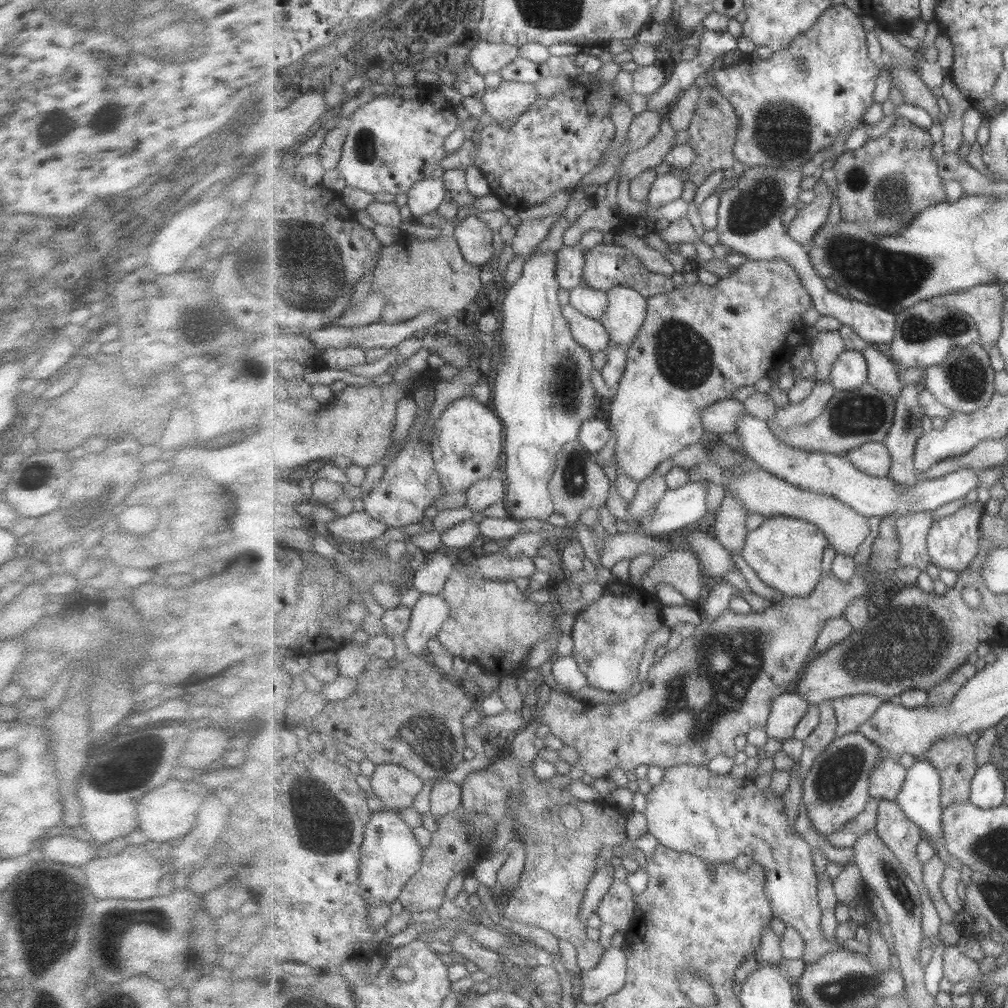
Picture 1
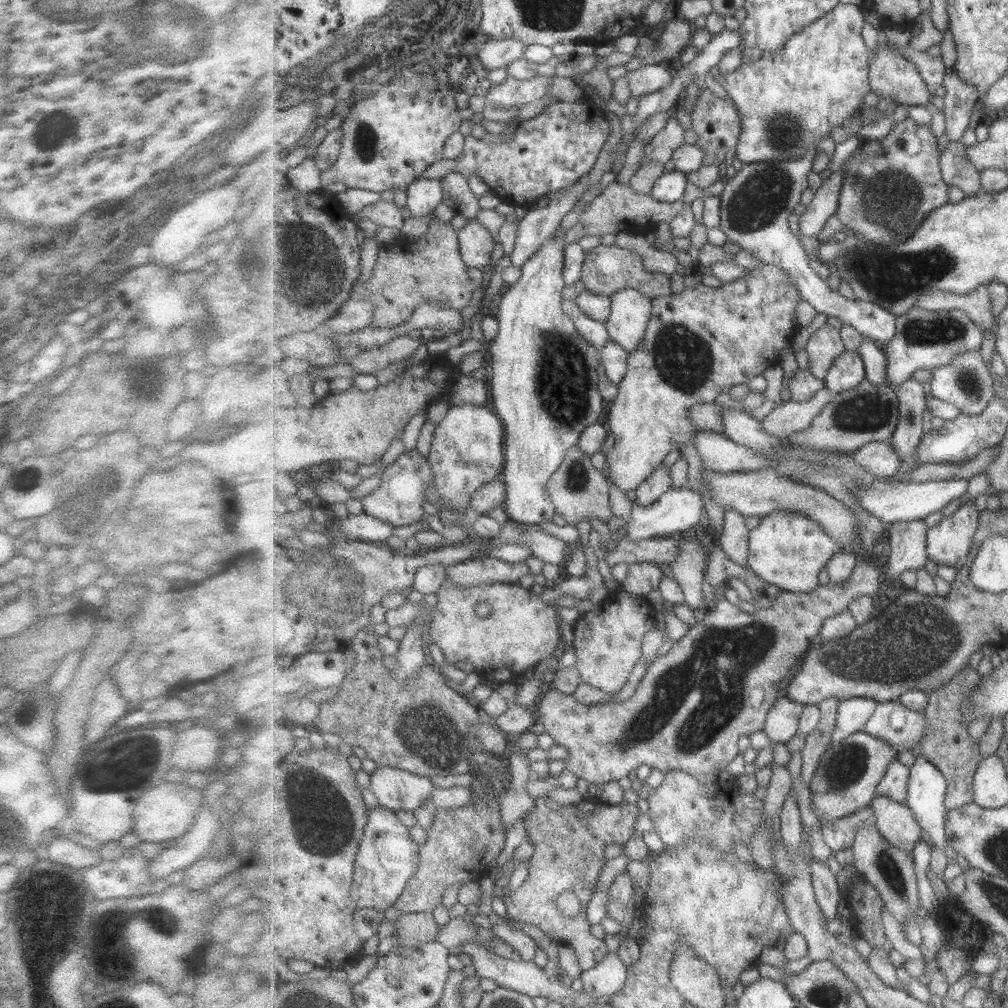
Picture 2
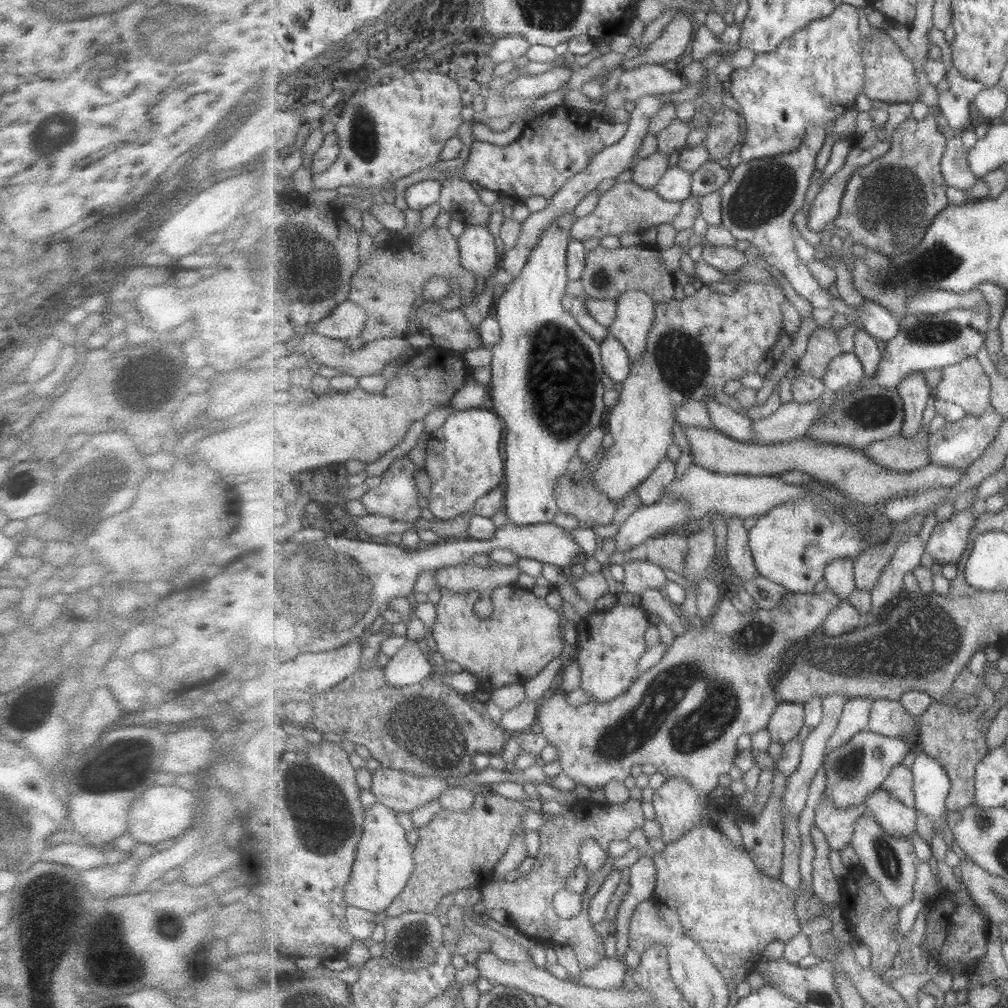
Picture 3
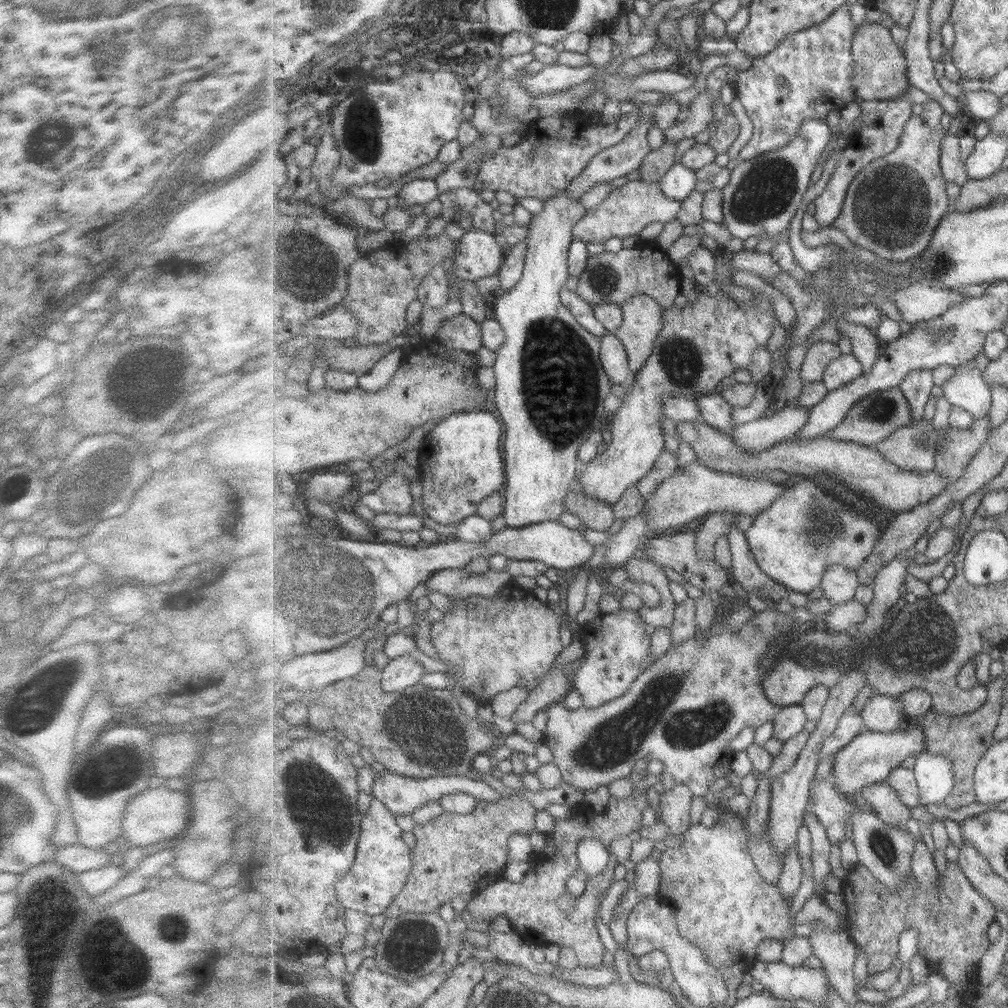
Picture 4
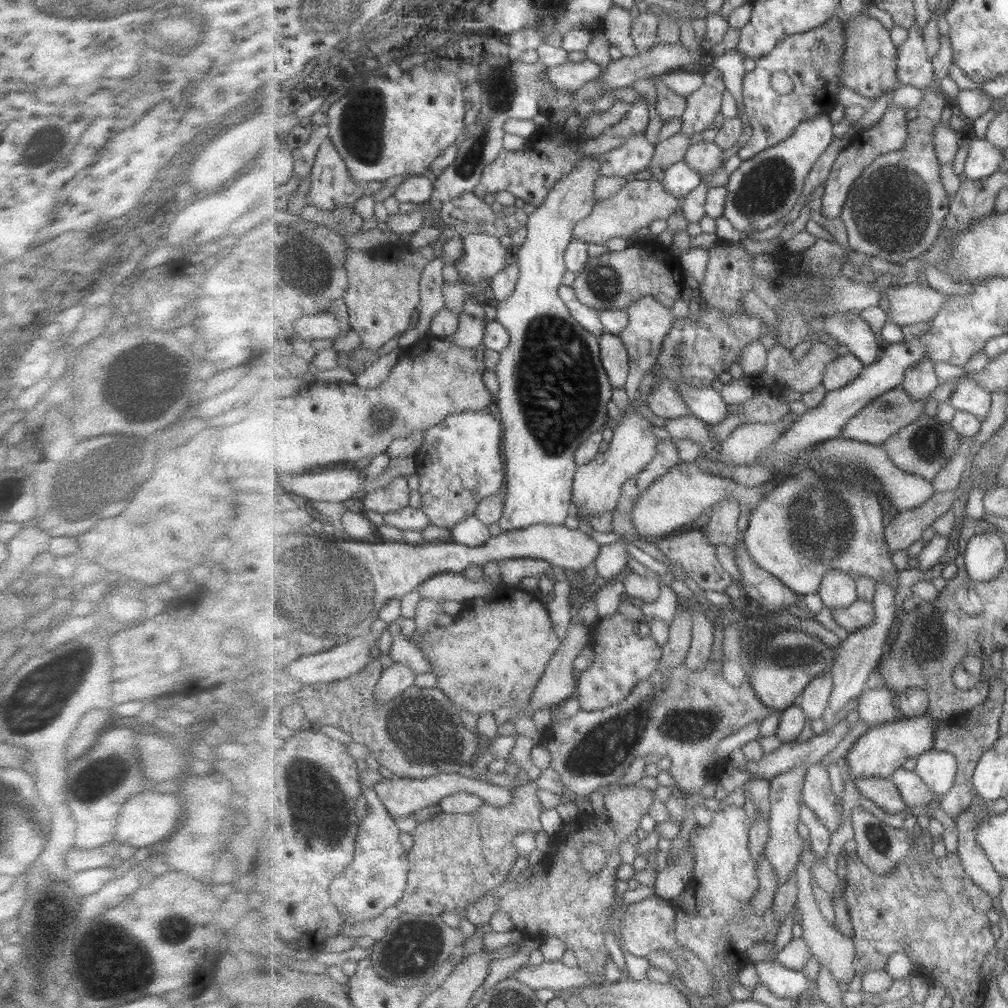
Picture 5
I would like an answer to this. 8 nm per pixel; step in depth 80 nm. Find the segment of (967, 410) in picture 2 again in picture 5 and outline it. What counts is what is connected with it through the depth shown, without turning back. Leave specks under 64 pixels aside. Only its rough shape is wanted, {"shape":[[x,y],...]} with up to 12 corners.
{"shape":[[973,377],[960,378],[949,404],[984,421],[992,394]]}

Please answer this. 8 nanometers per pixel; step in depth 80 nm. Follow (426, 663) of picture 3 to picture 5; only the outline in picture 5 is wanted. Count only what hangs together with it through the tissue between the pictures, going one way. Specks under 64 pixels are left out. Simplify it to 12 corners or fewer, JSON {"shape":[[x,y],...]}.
{"shape":[[393,661],[379,676],[377,705],[387,705],[415,685],[412,668]]}

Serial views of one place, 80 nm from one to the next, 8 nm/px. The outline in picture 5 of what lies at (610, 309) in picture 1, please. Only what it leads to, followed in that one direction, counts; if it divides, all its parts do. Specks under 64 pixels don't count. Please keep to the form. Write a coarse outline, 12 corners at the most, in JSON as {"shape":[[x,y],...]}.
{"shape":[[653,297],[636,300],[620,338],[628,348],[628,401],[652,425],[643,402],[675,317]]}

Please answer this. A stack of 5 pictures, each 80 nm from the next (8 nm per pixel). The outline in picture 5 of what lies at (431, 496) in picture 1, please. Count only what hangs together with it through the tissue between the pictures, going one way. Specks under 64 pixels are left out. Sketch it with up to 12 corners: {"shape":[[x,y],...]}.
{"shape":[[407,477],[364,491],[366,510],[384,515],[409,506]]}

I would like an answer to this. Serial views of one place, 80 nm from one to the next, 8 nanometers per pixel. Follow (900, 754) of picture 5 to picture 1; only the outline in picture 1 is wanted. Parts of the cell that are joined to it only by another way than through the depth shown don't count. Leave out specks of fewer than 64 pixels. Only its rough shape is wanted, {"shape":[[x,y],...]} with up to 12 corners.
{"shape":[[859,733],[824,748],[802,804],[827,838],[873,800],[879,746]]}

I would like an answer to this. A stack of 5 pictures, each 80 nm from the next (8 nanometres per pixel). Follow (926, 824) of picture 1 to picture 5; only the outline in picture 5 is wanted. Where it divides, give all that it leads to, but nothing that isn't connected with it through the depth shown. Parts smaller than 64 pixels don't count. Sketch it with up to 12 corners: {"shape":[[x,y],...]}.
{"shape":[[931,749],[914,772],[940,801],[954,785],[958,760]]}

